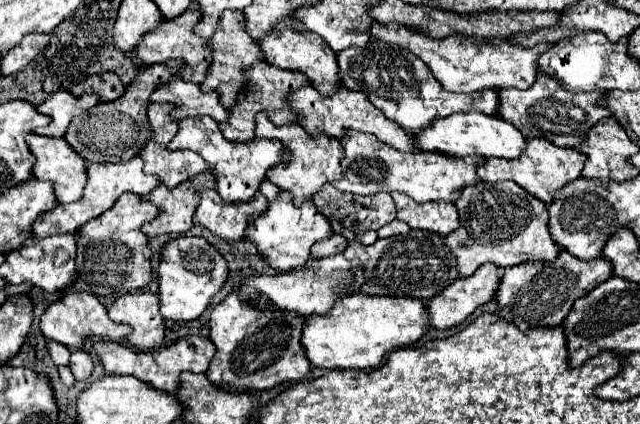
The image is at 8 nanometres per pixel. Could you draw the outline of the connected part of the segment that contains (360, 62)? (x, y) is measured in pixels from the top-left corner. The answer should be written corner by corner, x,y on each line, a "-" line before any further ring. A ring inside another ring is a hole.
371,39
365,47
347,47
337,53
337,65
345,87
365,93
387,119
399,123
407,133
421,131
433,121
459,111
481,111
485,115
495,115
499,109
499,91
487,89
477,93
449,93
437,83
437,79
433,79
433,73
419,57
385,41

